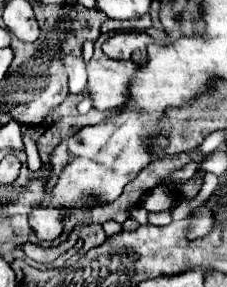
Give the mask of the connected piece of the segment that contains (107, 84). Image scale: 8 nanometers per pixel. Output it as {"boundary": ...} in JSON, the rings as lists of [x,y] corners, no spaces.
{"boundary":[[[104,36],[100,40],[96,40],[94,56],[88,62],[88,86],[86,86],[86,90],[88,90],[88,94],[92,98],[94,108],[100,110],[100,112],[118,108],[118,106],[122,106],[126,102],[128,84],[130,84],[130,80],[138,72],[138,64],[134,64],[130,60],[112,60],[112,58],[106,58],[106,54],[102,54],[102,48],[100,48],[102,42],[104,42]]]}

